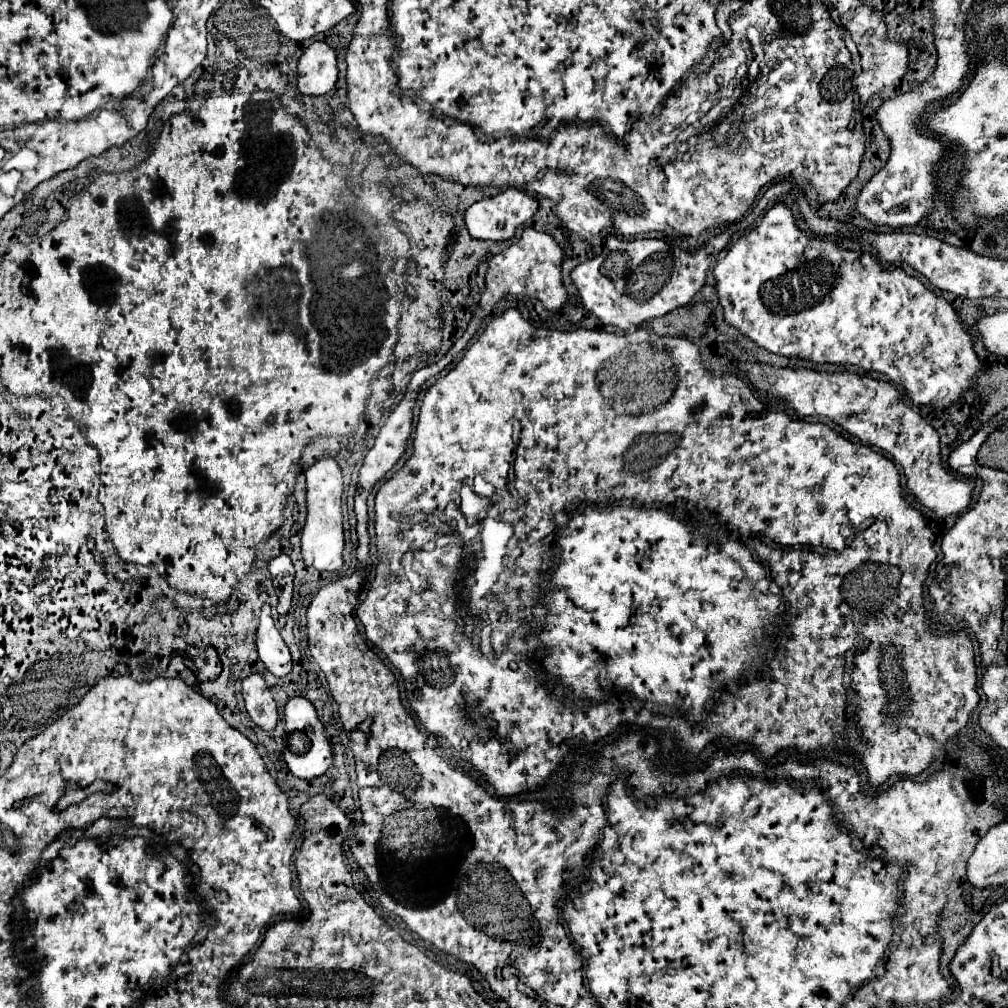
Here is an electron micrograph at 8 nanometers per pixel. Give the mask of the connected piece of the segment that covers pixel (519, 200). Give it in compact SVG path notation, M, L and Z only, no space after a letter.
M506 188L504 192L492 196L492 198L484 198L476 204L472 204L466 210L466 226L470 236L478 238L478 240L510 240L516 232L516 228L520 224L524 224L526 220L530 220L538 210L538 200L532 198L526 192L520 192L516 188Z

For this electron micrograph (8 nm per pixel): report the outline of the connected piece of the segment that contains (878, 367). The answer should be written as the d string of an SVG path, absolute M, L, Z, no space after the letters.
M784 202L772 206L758 228L732 244L726 258L716 264L714 278L724 320L760 348L816 364L854 364L866 372L882 372L892 382L902 384L914 404L934 404L936 410L944 410L974 388L984 370L974 352L972 336L946 298L930 292L902 268L886 270L868 252L846 250L826 236L810 238L796 226L796 218Z

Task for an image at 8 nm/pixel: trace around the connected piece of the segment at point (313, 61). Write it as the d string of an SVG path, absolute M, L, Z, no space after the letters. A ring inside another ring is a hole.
M326 42L310 44L298 62L298 90L308 96L322 96L338 80L336 50Z

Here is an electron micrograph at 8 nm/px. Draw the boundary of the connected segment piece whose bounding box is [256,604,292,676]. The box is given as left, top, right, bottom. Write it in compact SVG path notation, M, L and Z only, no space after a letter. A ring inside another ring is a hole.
M270 604L262 606L260 626L256 632L256 648L258 648L260 660L274 676L286 676L292 670L290 650L274 624Z

